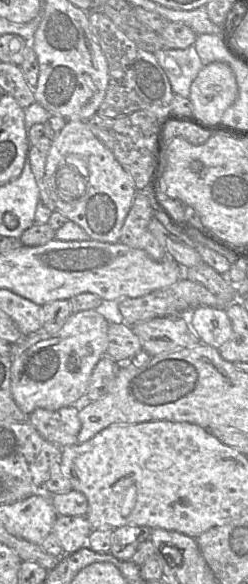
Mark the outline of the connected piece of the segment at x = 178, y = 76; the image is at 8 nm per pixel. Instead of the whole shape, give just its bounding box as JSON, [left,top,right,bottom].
[154,47,204,97]

